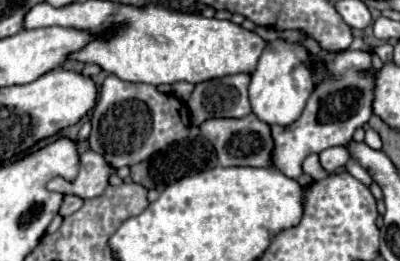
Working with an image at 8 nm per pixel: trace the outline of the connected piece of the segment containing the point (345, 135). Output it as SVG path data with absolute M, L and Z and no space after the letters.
M346 51L328 63L328 75L312 91L306 109L302 115L282 127L272 125L272 137L276 143L274 149L274 167L286 177L296 179L302 175L302 161L312 153L322 153L330 147L346 147L352 141L352 135L358 127L366 125L374 109L374 65L372 55L366 51Z

